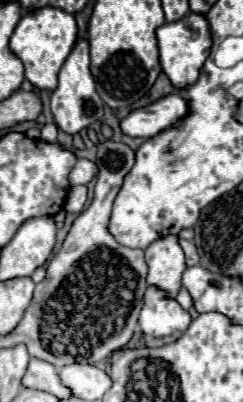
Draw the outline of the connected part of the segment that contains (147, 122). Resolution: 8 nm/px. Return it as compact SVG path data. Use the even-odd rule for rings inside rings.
M171 93L143 109L131 111L121 121L121 129L129 137L155 137L157 133L175 125L179 119L187 117L189 111L189 101L181 93Z

